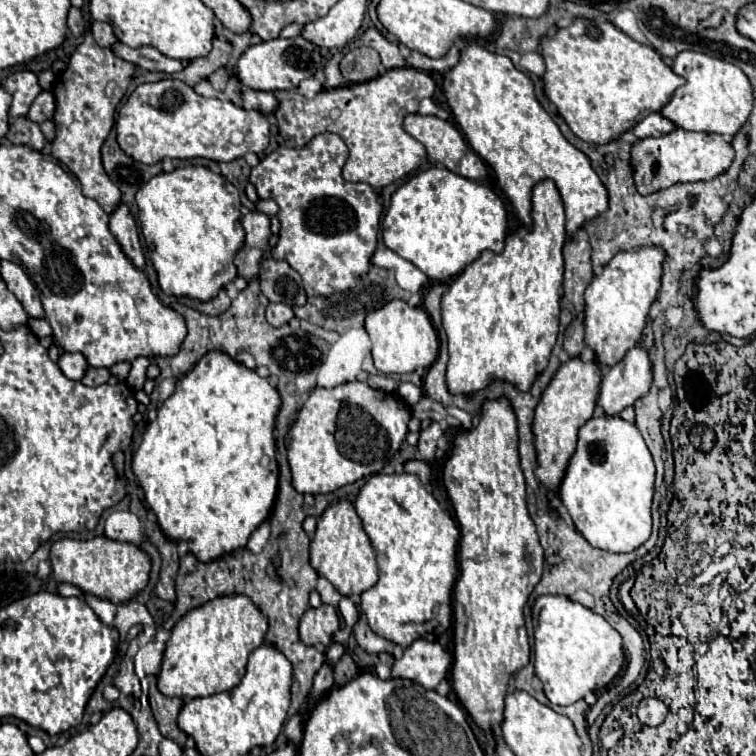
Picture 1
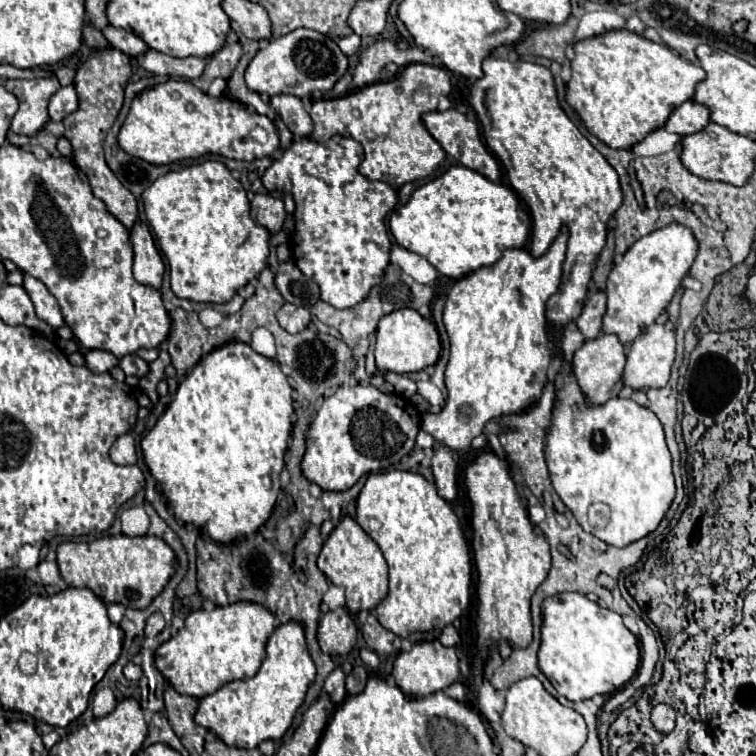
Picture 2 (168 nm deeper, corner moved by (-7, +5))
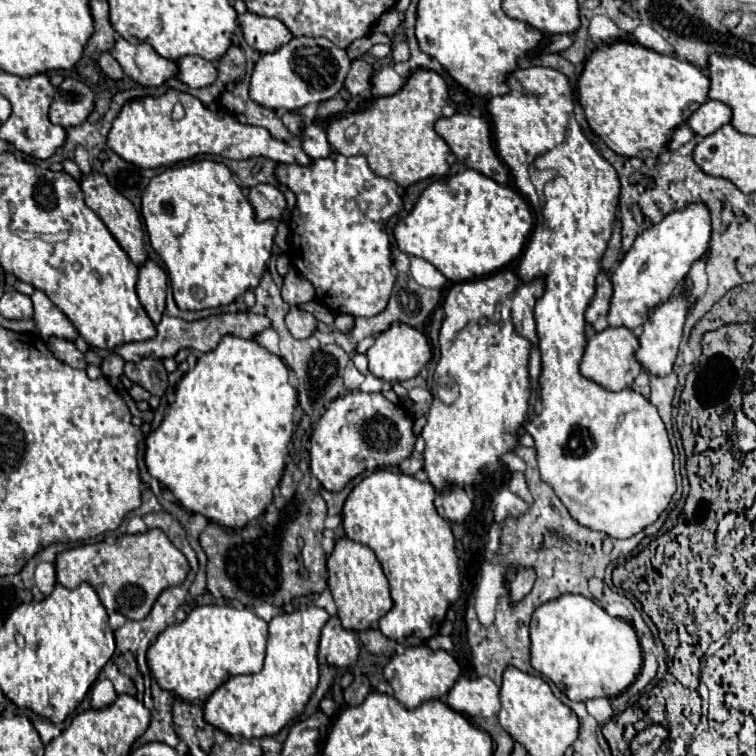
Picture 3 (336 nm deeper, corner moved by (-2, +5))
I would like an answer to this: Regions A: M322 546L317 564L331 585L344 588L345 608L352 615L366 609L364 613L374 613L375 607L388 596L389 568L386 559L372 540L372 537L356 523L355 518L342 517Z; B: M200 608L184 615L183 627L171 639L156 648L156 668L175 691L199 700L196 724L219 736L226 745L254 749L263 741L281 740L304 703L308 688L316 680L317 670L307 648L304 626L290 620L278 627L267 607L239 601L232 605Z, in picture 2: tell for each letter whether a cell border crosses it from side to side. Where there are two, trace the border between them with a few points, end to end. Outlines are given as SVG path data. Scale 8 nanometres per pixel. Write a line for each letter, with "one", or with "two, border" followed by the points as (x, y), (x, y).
A: one
B: two, border (275, 626), (266, 641), (266, 655), (252, 676), (226, 682), (199, 700)

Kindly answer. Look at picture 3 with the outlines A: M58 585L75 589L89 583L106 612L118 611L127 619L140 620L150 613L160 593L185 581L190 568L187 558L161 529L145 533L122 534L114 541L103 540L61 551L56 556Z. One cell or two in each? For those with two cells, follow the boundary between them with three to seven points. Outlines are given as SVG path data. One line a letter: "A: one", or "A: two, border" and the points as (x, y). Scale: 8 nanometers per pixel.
A: one

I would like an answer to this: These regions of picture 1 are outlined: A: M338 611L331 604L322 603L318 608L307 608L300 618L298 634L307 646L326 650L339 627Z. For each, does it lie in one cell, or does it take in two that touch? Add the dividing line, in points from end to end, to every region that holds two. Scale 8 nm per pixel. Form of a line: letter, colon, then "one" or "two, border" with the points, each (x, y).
A: one

